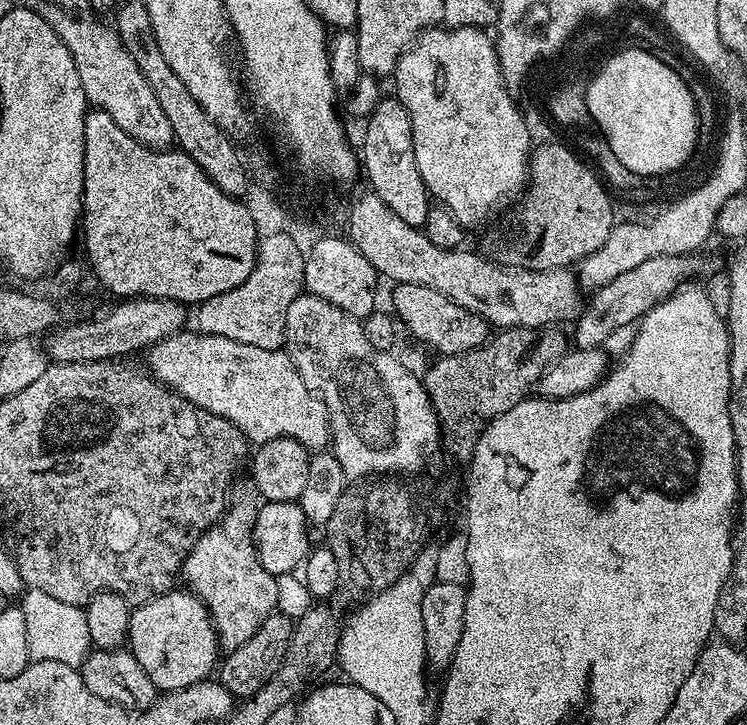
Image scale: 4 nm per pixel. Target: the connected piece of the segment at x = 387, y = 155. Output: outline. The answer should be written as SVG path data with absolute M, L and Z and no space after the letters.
M395 98L381 99L379 106L366 118L368 124L364 128L364 152L362 148L362 172L368 175L367 187L378 194L402 222L423 229L430 197L428 187L422 182L422 174L418 174L418 162L414 162L414 138L410 126L410 114L406 114L406 106Z

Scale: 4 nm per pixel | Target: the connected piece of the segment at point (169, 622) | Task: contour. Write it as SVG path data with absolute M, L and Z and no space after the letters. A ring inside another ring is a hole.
M187 590L163 592L158 598L133 607L131 614L127 647L161 693L177 692L213 675L218 664L216 625L208 607L197 596Z

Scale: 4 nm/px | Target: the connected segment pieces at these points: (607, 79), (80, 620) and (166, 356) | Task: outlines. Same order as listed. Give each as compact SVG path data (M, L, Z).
M628 46L625 49L617 56L609 55L588 84L587 101L591 123L601 128L599 131L602 137L614 150L622 166L643 178L664 178L668 173L685 167L692 159L698 129L696 100L691 96L686 82L666 62L662 62L655 51L640 46Z
M33 588L24 592L18 607L26 618L30 661L66 662L66 666L79 669L93 647L84 608L70 602L58 602L58 598L50 598L50 594L42 594L42 590Z
M199 330L188 331L175 332L170 338L147 349L146 368L154 379L194 402L194 406L226 418L238 426L238 430L242 430L244 437L253 445L259 446L283 436L302 442L302 446L309 450L323 449L329 443L326 406L315 392L308 389L306 382L302 382L287 352L278 348L262 350L262 346L246 346L246 342L234 342L234 338L222 338Z

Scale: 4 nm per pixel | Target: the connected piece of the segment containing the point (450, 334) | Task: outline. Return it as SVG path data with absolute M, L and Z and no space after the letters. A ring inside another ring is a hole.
M398 284L391 289L391 311L401 325L408 327L408 332L416 340L421 340L428 348L437 348L440 356L453 356L474 350L490 336L490 325L478 314L450 302L446 294L430 290L430 286Z

